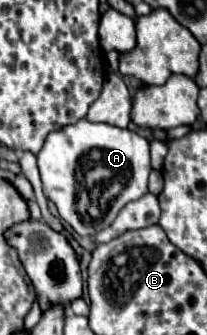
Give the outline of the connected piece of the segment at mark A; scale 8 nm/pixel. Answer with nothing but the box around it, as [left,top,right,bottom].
[38,120,150,236]

